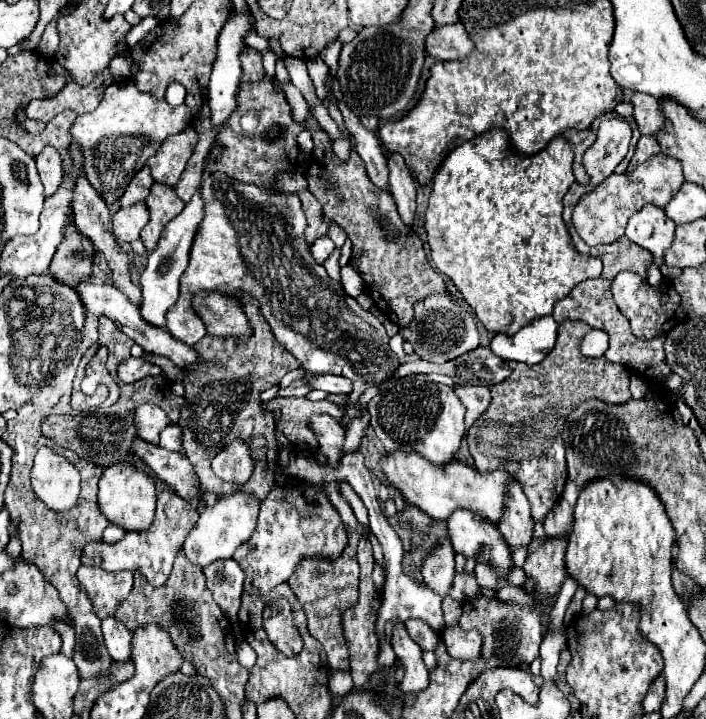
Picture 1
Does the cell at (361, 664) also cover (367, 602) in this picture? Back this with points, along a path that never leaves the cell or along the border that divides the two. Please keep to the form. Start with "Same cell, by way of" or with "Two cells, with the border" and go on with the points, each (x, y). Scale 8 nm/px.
Same cell, by way of (362, 651)

